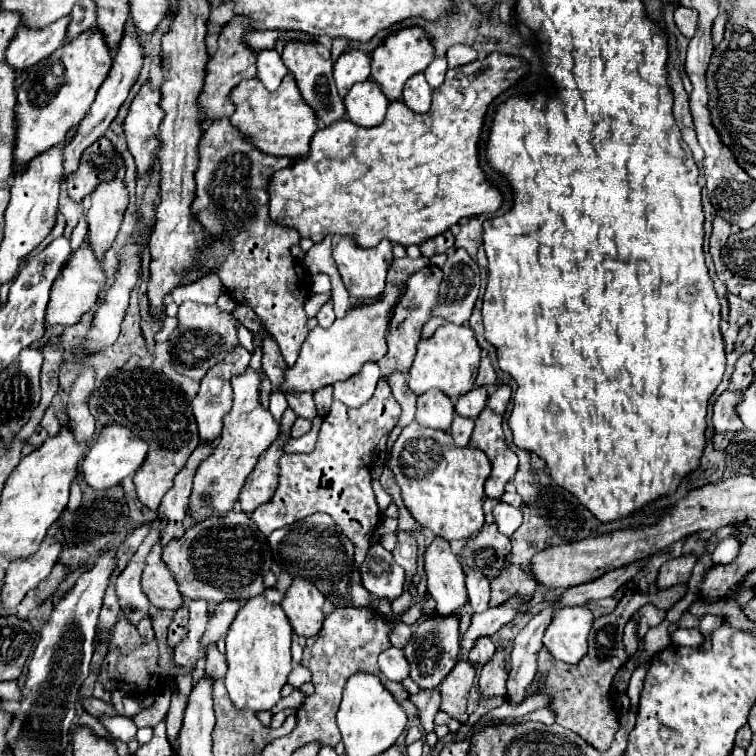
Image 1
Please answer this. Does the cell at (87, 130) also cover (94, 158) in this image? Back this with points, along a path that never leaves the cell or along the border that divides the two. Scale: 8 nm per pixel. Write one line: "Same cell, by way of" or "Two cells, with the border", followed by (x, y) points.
Two cells, with the border (64, 176), (75, 172), (81, 155), (92, 144), (95, 144), (96, 140), (104, 136)

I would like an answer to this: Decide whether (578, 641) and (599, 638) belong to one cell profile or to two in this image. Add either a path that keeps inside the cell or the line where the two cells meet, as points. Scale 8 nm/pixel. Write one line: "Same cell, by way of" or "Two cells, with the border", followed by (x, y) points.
Two cells, with the border (544, 647), (548, 649), (554, 660), (565, 662), (569, 665), (578, 664), (588, 653), (588, 636), (592, 631), (596, 616)

